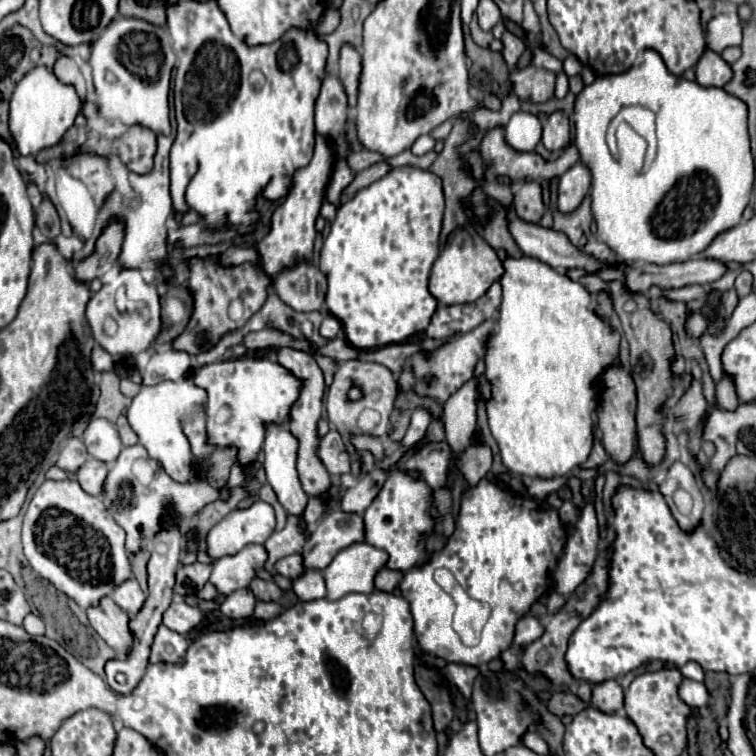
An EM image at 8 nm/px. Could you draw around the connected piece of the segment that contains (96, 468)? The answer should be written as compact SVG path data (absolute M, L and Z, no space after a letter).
M89 456L89 460L77 472L77 480L81 488L91 496L103 496L105 478L107 478L107 464L93 456Z

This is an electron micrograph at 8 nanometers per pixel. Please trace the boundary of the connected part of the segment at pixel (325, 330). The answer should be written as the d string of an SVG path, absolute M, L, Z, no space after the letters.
M327 314L327 316L323 318L321 326L319 326L319 334L321 334L323 338L327 338L327 340L333 340L339 332L341 332L341 322L339 322L339 318L335 318L333 314Z

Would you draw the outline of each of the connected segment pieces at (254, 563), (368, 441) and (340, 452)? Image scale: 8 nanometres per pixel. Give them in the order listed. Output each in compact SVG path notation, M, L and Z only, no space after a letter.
M249 544L235 556L225 556L213 564L209 582L221 596L229 596L239 588L247 588L267 562L267 550L261 544Z
M355 436L355 438L351 438L351 442L355 444L357 450L369 450L369 452L373 452L373 456L375 456L377 460L383 458L383 446L381 446L381 440L379 440L379 438Z
M331 428L319 442L319 458L331 476L343 476L351 472L349 454L345 450L341 434Z

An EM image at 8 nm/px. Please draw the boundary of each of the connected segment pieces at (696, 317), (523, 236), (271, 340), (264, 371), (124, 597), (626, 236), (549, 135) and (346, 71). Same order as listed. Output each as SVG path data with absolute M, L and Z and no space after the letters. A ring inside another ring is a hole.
M693 312L689 314L689 318L685 320L685 332L691 336L691 338L701 338L701 334L707 330L707 320L699 314L699 312Z
M509 210L509 230L525 256L541 260L555 270L585 268L587 272L597 272L605 268L603 262L595 262L595 258L579 254L579 248L575 248L565 234L539 224L523 222L513 210Z
M263 328L259 332L251 332L243 338L243 346L249 350L269 350L275 346L299 346L299 350L309 352L309 342L307 340L295 340L293 336L287 336L275 328Z
M235 358L235 360L221 360L196 369L193 382L207 390L207 442L215 448L233 446L237 448L237 462L243 468L245 480L255 478L253 462L257 460L265 434L267 424L287 424L289 412L295 400L299 398L303 382L293 376L287 368L271 362L269 358ZM227 408L229 416L223 424L215 422L215 414Z
M131 578L127 582L123 582L123 586L117 586L111 594L111 600L121 608L125 610L129 616L135 616L141 608L143 608L143 602L145 602L145 594L143 590L139 588L137 580Z
M645 50L643 52L643 60L639 64L633 64L627 72L621 72L621 74L607 74L607 76L597 76L593 84L587 84L583 86L583 90L577 94L575 98L575 110L573 110L573 122L575 122L575 148L579 152L579 158L581 162L589 168L591 172L591 214L597 222L597 240L605 242L615 254L619 260L623 262L651 262L651 264L657 264L657 266L663 266L663 264L673 264L673 262L685 262L697 254L701 254L713 240L715 236L719 236L721 232L733 228L739 224L741 220L741 214L745 210L745 206L749 204L749 198L751 198L751 190L753 190L753 174L755 174L755 166L753 166L753 158L751 158L751 150L749 150L749 134L747 134L747 104L743 100L739 100L737 96L733 94L727 94L727 90L723 88L705 88L705 86L699 86L697 82L691 82L691 80L685 80L683 76L675 76L667 70L663 58L655 52L655 50ZM633 104L639 104L647 110L651 110L655 114L655 124L657 124L657 134L659 134L659 142L657 142L657 154L655 154L655 160L653 164L647 168L647 172L641 172L639 166L631 164L631 162L625 162L623 160L623 150L621 154L613 156L609 146L607 146L607 140L605 140L605 134L607 134L607 128L609 128L609 122L615 118L615 114L625 108L625 106L633 106Z
M555 112L547 118L543 126L543 144L547 150L563 150L571 142L571 128L569 118L563 112Z
M345 44L339 52L339 80L345 86L349 106L355 106L355 86L359 84L359 66L361 66L361 54Z

